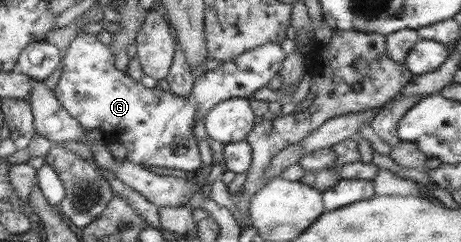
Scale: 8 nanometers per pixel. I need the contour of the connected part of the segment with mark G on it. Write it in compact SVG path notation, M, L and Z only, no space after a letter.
M97 34L77 35L69 45L64 55L62 75L54 89L61 105L79 120L85 129L100 129L103 133L116 134L123 146L127 149L126 159L135 165L143 167L165 167L165 169L177 169L181 171L195 171L203 165L201 151L199 151L199 139L195 137L195 117L209 114L215 105L225 100L236 97L251 98L255 91L261 87L267 87L269 81L275 75L281 73L283 64L287 59L280 43L269 43L257 47L235 57L234 60L222 63L219 69L209 68L202 77L194 81L191 93L187 97L174 95L170 90L163 91L158 87L145 87L140 80L129 77L127 72L119 71L115 67L115 54L111 45L104 45L97 39Z

